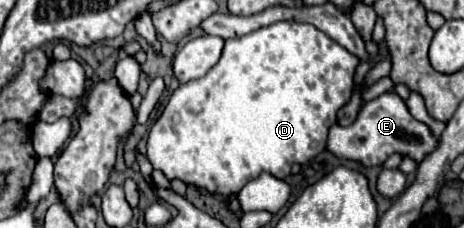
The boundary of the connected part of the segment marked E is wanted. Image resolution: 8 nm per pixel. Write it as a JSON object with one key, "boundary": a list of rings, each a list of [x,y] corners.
{"boundary":[[[391,91],[391,93],[379,95],[373,101],[367,101],[359,109],[359,115],[351,125],[347,127],[333,125],[329,131],[327,149],[337,157],[359,161],[365,167],[371,167],[371,165],[385,163],[385,159],[393,153],[403,153],[419,163],[425,155],[429,155],[437,147],[437,143],[439,141],[431,133],[431,129],[425,123],[419,123],[417,119],[413,119],[405,101]]]}

